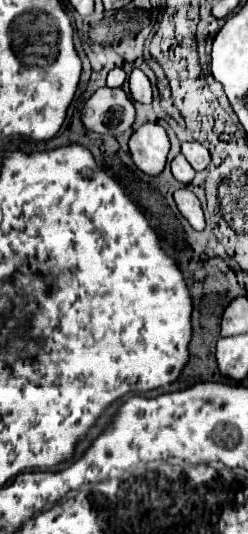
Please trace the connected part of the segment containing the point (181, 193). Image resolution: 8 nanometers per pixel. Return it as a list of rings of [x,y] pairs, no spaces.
[[[183,188],[183,190],[177,190],[175,192],[175,202],[177,202],[177,208],[179,212],[187,218],[187,222],[195,228],[195,230],[203,230],[205,228],[205,218],[203,218],[203,208],[201,208],[201,202],[199,198]]]

